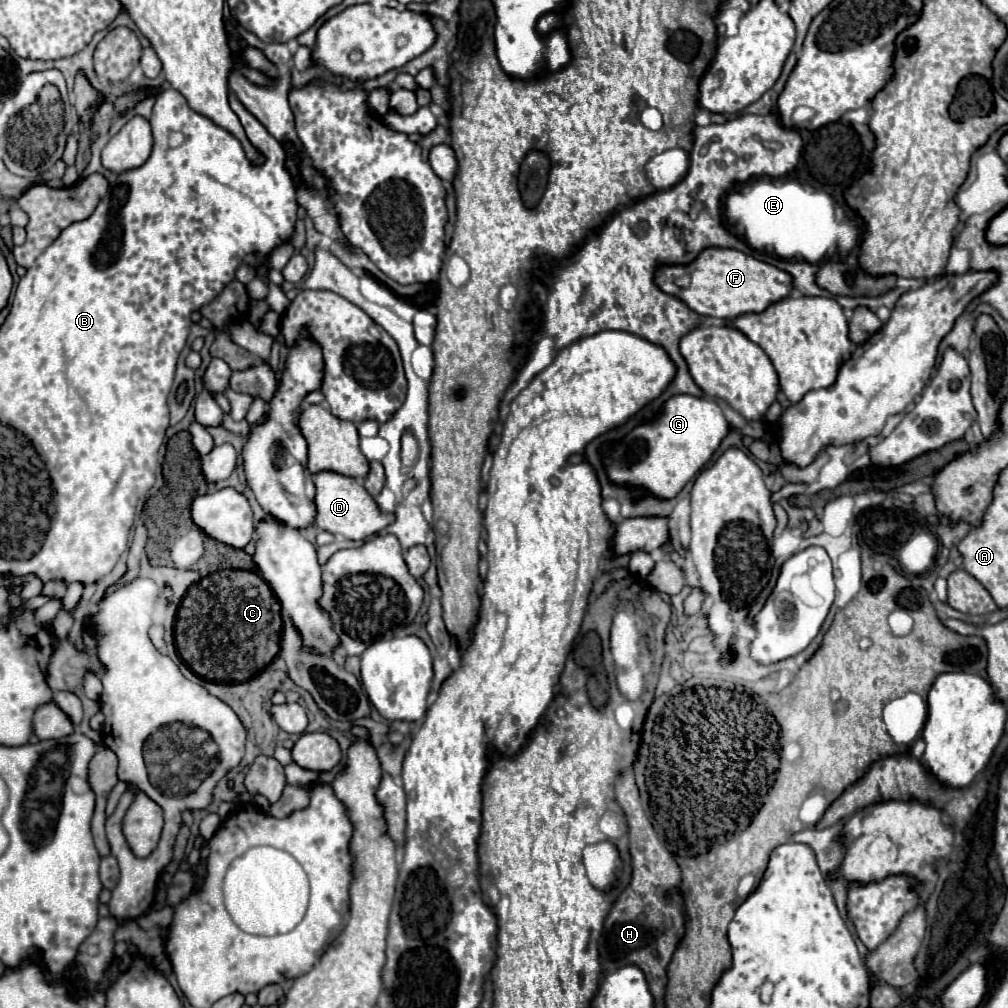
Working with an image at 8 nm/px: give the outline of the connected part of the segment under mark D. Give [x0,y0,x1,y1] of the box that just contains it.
[314,471,390,541]

